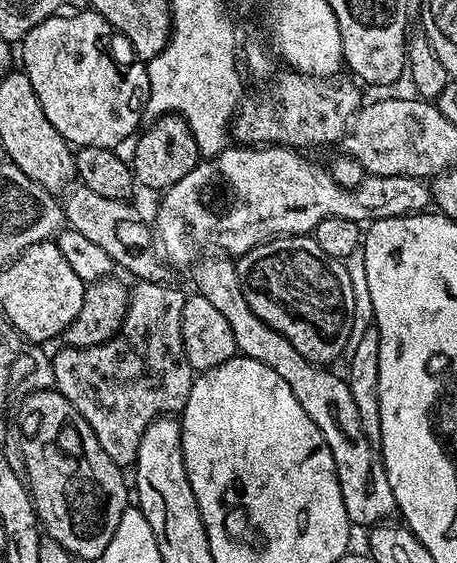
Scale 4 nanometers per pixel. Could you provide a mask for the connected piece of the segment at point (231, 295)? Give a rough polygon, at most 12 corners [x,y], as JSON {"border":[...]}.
{"border":[[231,257],[195,263],[195,293],[245,358],[274,368],[334,456],[349,523],[397,513],[347,381],[250,312]]}

